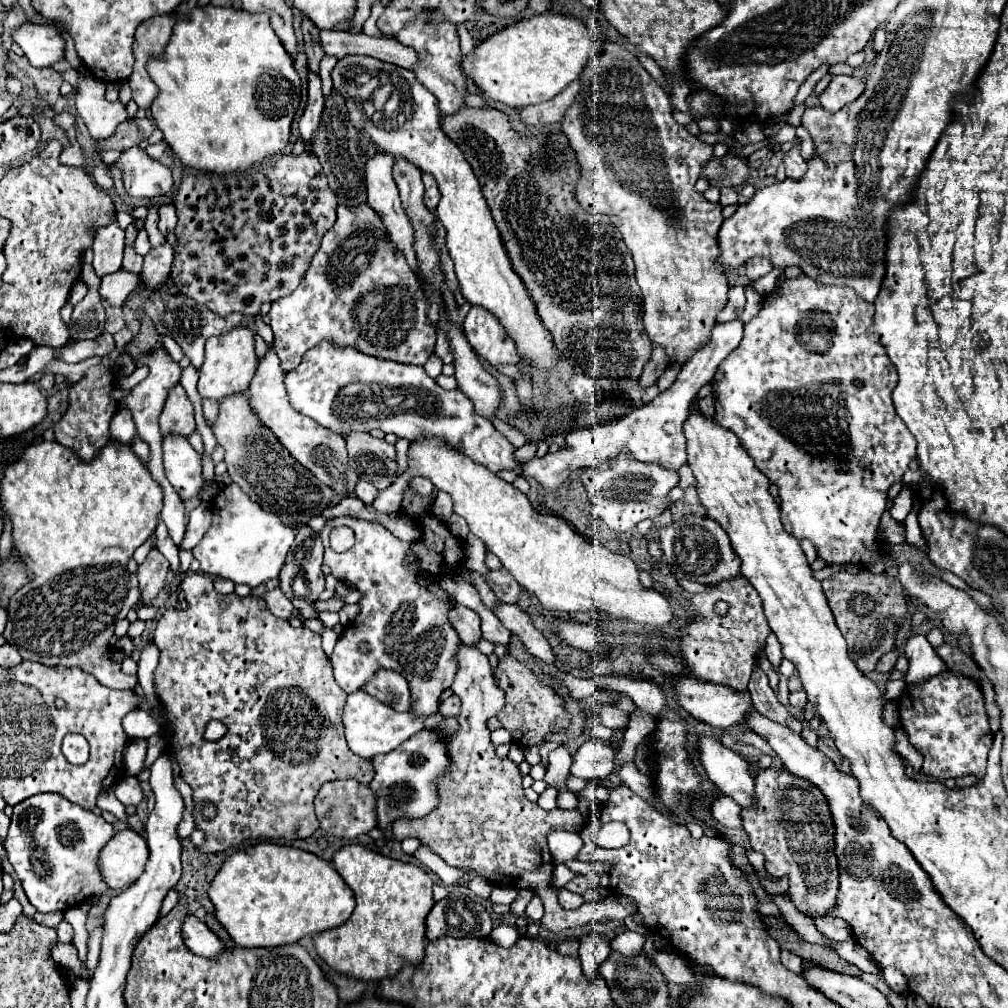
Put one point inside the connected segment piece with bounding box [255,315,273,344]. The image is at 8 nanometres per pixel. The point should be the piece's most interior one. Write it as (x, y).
(264, 331)

